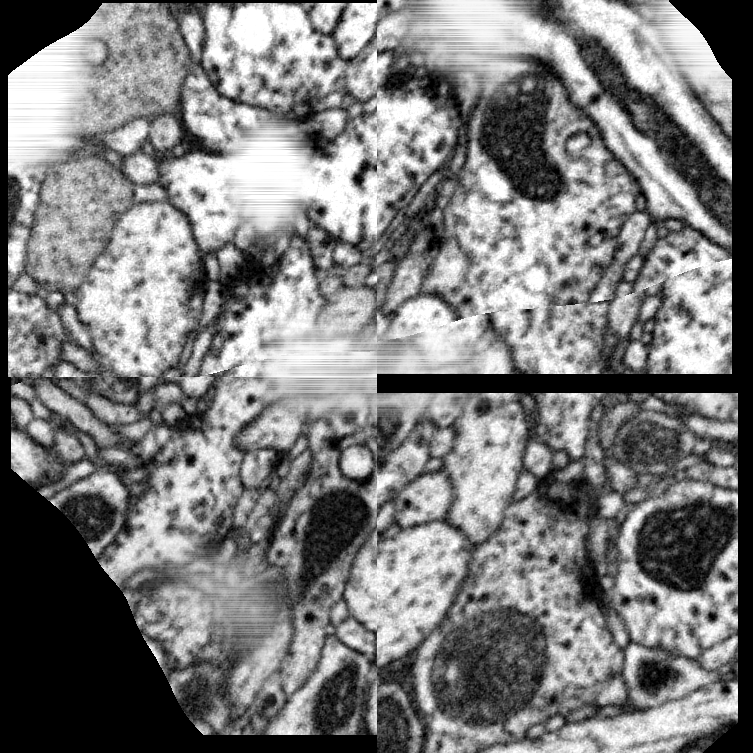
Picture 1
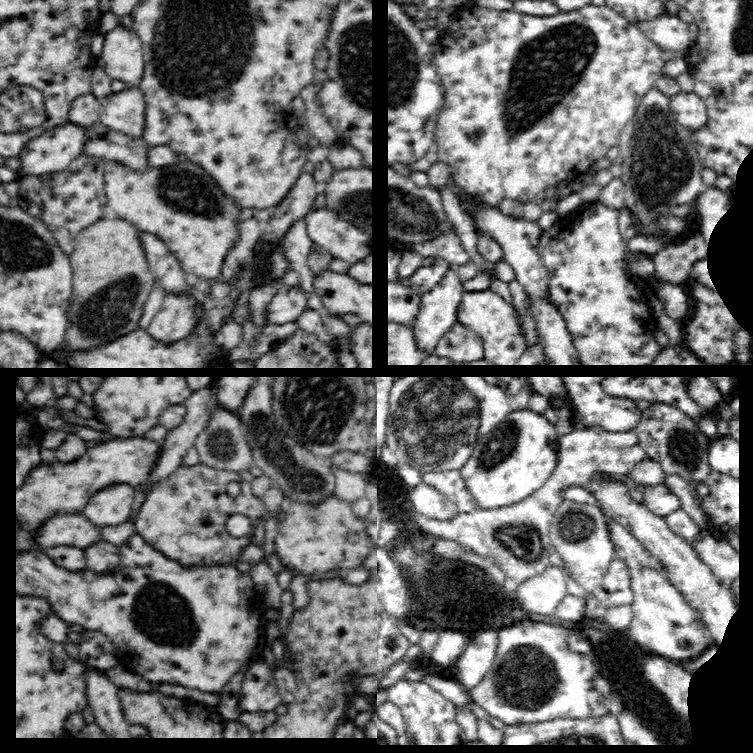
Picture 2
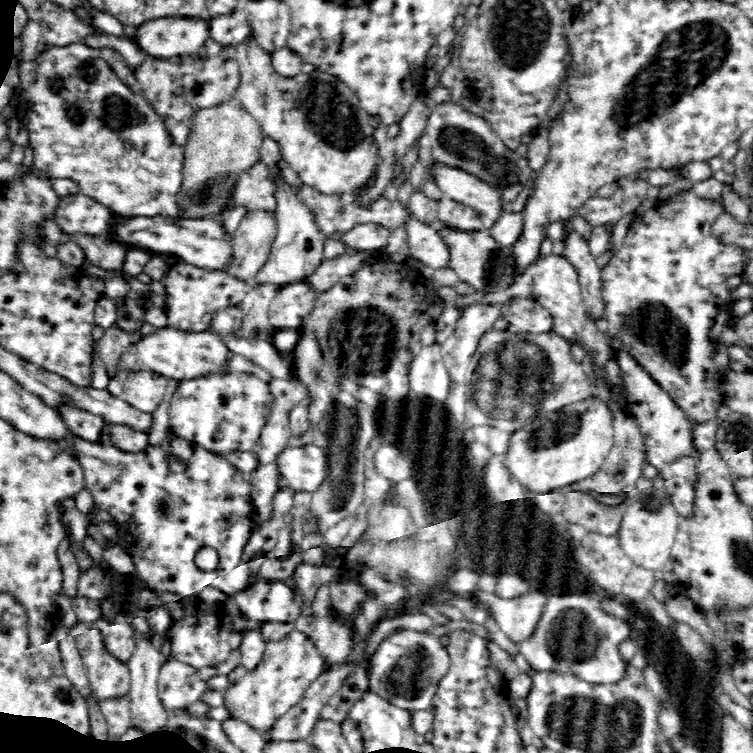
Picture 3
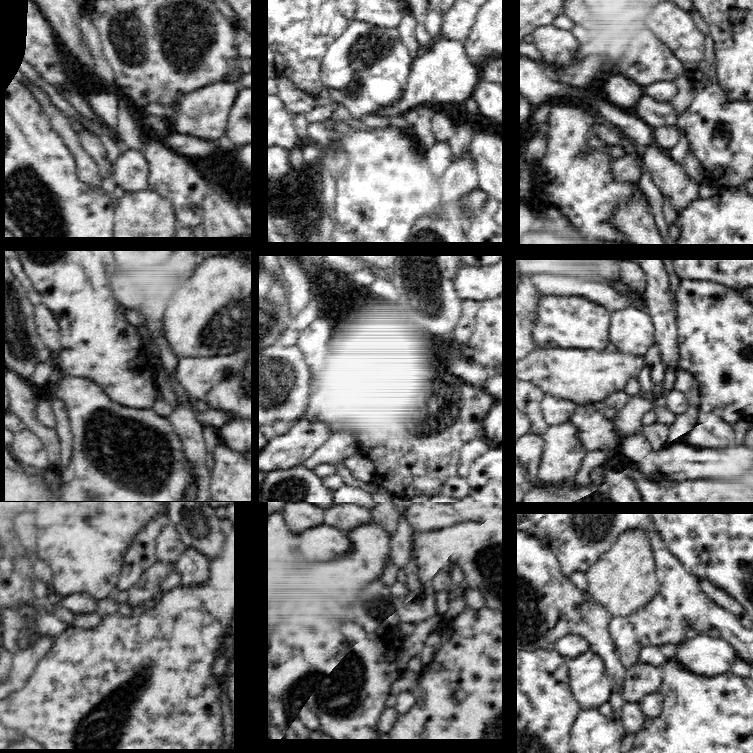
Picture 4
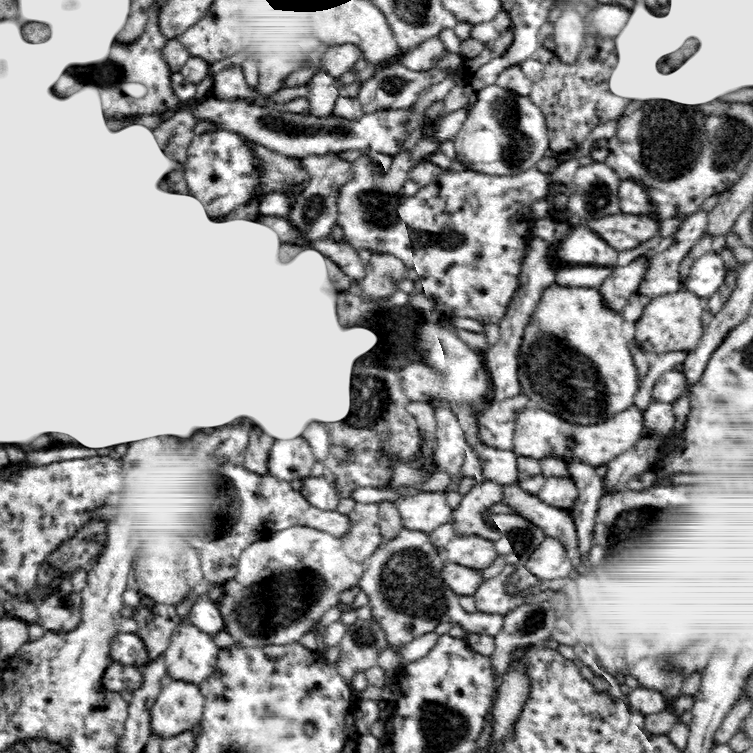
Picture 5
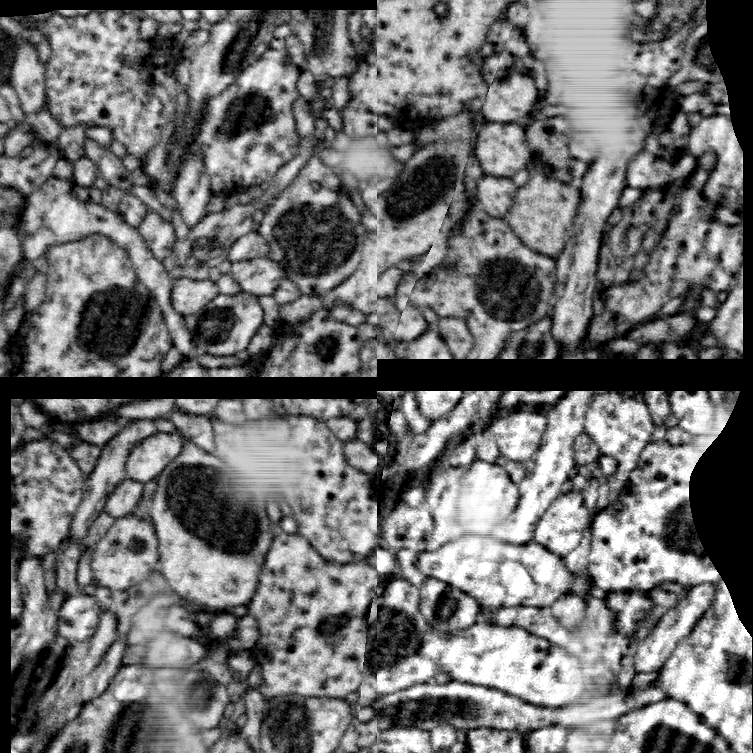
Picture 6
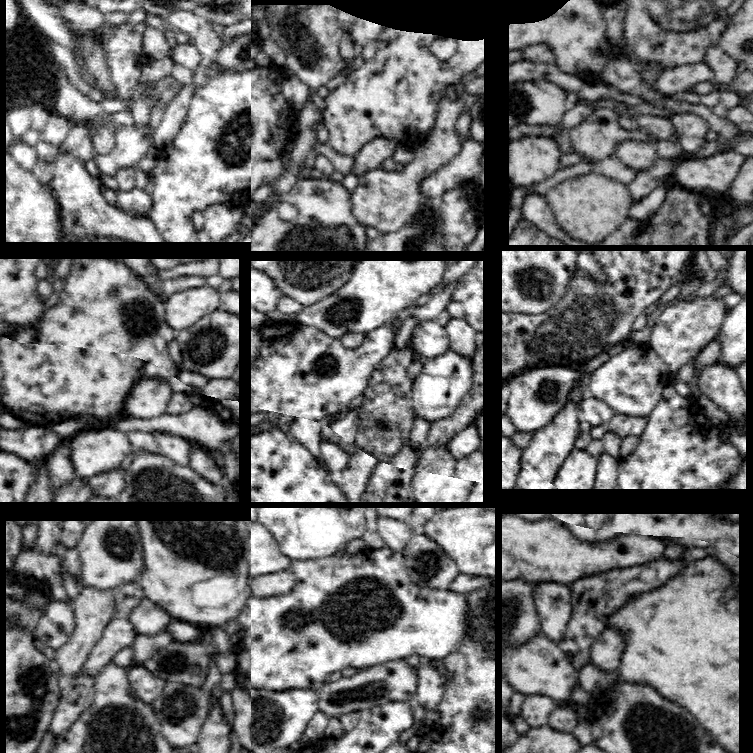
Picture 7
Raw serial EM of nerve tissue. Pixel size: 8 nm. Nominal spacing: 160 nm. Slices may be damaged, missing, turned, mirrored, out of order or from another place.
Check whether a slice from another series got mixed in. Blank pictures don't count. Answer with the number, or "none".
1

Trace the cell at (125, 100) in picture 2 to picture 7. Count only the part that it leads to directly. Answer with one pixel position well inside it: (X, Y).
(530, 160)

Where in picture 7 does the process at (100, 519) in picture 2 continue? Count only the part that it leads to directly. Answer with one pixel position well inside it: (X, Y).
(573, 484)

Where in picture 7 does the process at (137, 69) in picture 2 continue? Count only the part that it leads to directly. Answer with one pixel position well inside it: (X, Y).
(537, 102)

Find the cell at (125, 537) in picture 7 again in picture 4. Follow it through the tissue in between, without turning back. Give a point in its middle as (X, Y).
(143, 222)

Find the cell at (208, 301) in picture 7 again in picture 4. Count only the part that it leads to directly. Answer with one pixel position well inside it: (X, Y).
(233, 479)

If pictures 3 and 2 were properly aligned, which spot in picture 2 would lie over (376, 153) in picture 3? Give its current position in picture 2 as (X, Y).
(260, 228)

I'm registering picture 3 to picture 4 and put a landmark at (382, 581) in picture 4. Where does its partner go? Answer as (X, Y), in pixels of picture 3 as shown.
(435, 153)

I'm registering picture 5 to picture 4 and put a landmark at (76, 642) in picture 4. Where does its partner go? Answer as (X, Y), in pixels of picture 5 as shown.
(655, 731)

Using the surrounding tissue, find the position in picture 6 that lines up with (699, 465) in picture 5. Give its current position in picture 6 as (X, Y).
(65, 429)

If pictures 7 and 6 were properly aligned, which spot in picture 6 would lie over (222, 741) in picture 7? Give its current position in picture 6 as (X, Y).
(245, 737)

